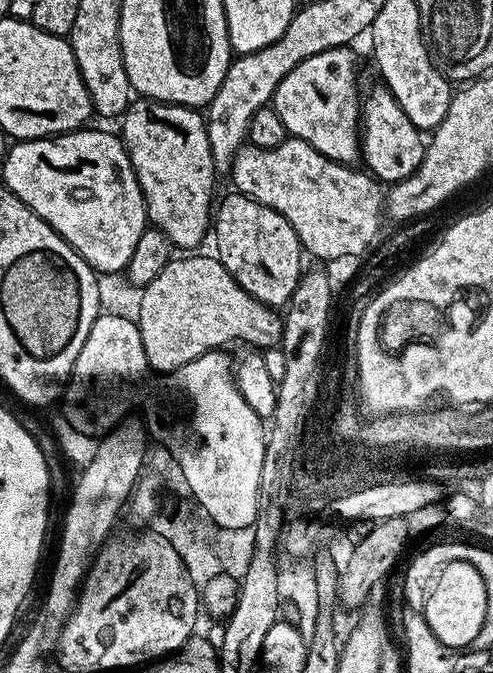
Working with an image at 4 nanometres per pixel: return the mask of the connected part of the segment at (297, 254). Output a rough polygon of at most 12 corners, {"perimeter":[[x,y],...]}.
{"perimeter":[[240,193],[214,214],[216,256],[285,307],[304,251],[286,218]]}

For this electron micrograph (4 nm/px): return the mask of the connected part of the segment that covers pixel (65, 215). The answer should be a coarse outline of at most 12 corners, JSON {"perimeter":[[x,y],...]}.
{"perimeter":[[21,140],[2,182],[97,273],[146,227],[124,141]]}

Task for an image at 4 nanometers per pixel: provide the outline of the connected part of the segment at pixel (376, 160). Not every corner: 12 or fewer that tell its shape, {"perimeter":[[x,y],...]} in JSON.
{"perimeter":[[392,92],[360,104],[361,155],[381,183],[408,180],[426,147]]}

